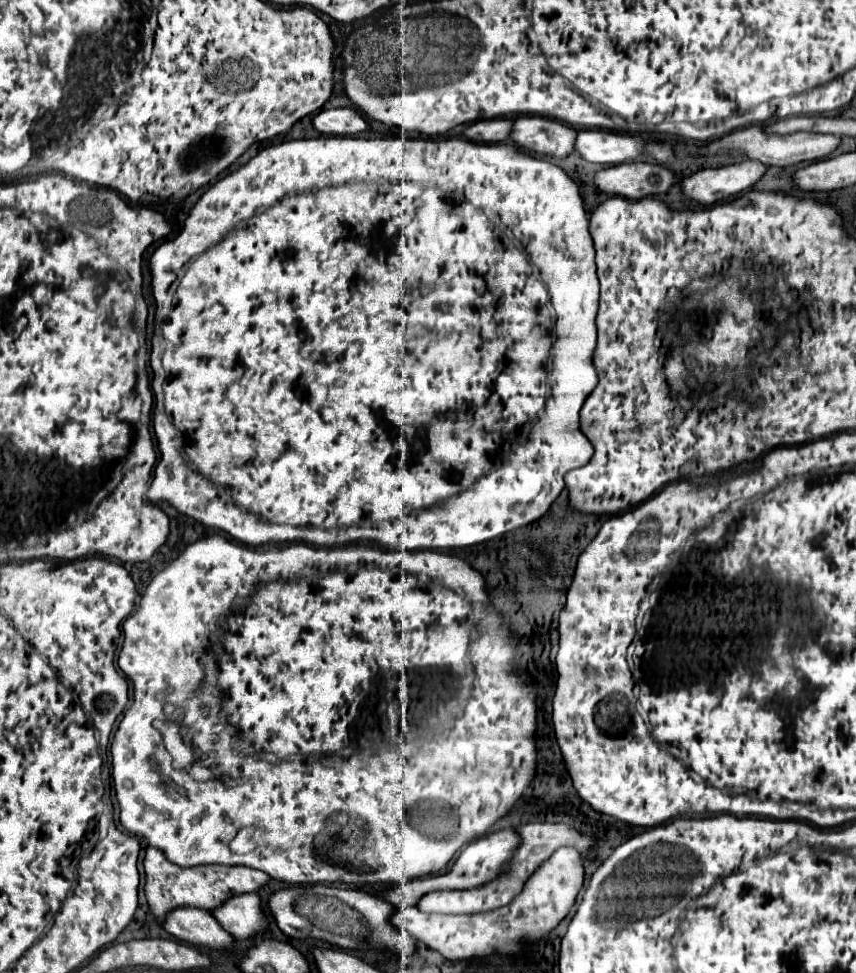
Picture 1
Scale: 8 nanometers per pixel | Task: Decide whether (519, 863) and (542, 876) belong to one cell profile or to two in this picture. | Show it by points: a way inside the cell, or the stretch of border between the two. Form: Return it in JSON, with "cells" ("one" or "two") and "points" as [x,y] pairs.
{"cells":"two","points":[[522,887],[526,878],[529,878],[530,874],[533,874],[533,871],[537,869],[538,864],[549,858]]}

